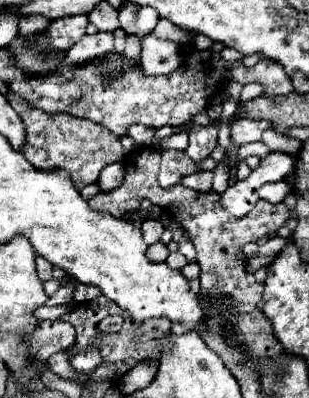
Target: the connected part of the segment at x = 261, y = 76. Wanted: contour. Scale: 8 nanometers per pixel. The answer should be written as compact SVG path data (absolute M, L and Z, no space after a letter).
M265 57L251 69L245 69L243 63L233 61L231 63L231 81L237 81L241 85L257 81L265 87L267 95L287 95L293 91L291 79L287 77L281 63L265 59Z

